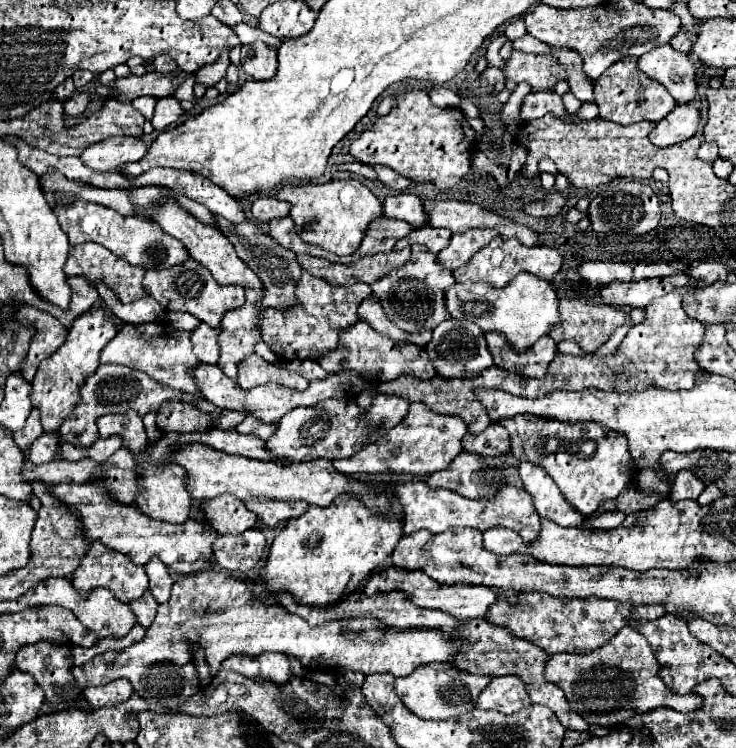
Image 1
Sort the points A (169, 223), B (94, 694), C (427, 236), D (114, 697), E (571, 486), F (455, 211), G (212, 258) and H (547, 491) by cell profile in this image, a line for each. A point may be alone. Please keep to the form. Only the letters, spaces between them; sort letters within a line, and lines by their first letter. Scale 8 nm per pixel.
A G
B D
C
E
F
H

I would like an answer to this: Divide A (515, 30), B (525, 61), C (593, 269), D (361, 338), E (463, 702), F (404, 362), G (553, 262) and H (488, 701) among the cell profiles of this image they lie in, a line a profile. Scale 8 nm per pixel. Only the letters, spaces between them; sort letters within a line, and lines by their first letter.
A
B
C
D F
E
G
H

